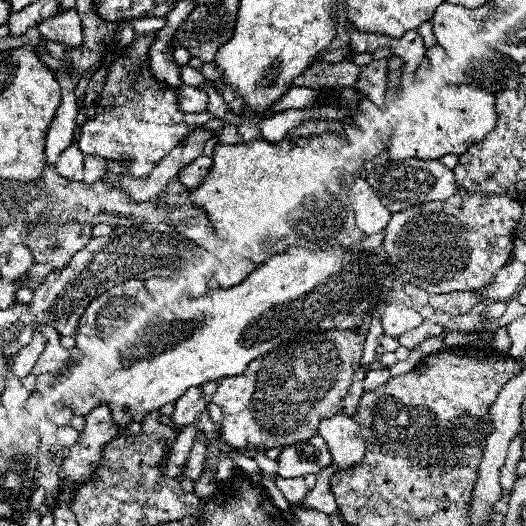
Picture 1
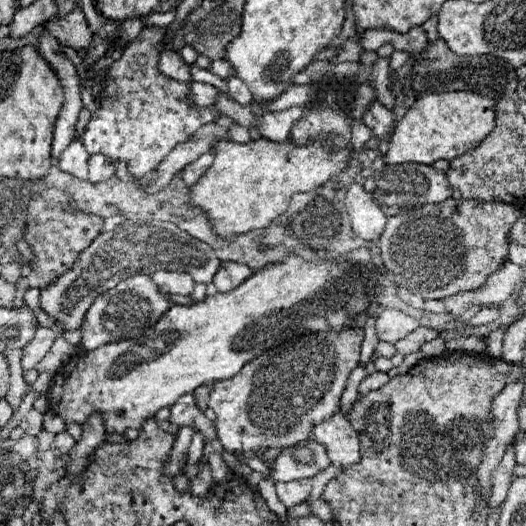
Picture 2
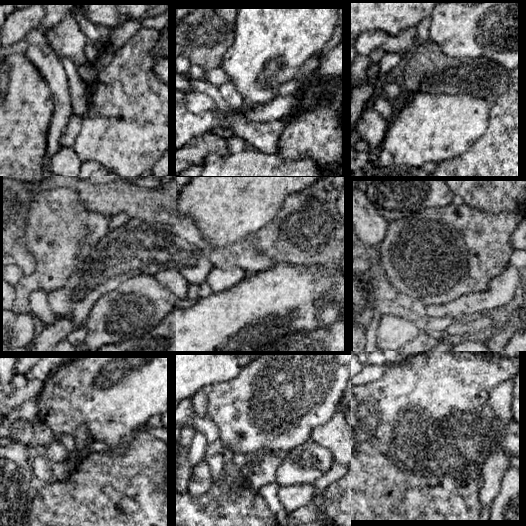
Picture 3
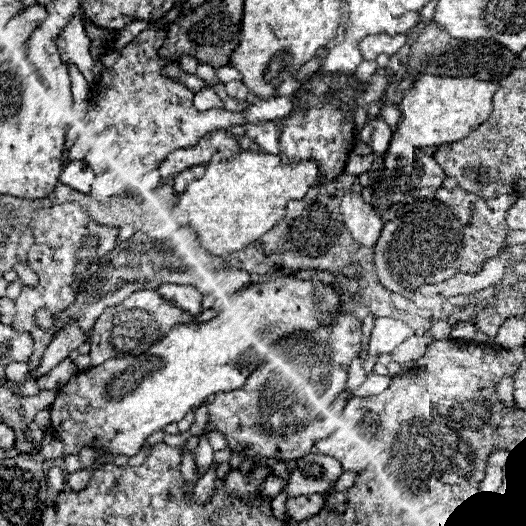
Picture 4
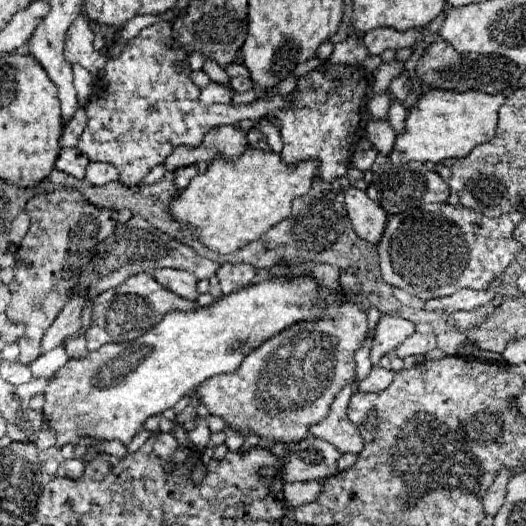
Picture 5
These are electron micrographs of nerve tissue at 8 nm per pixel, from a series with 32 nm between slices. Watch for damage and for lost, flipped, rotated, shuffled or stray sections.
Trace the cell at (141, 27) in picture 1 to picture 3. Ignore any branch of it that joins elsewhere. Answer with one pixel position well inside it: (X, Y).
(160, 22)

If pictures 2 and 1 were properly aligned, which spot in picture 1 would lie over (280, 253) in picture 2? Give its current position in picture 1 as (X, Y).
(285, 249)

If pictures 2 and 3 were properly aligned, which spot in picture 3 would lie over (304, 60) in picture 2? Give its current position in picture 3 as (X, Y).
(295, 68)

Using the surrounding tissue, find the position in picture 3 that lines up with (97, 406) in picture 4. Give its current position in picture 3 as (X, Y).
(83, 398)

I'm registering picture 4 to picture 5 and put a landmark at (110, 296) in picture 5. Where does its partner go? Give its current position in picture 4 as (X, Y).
(115, 311)

